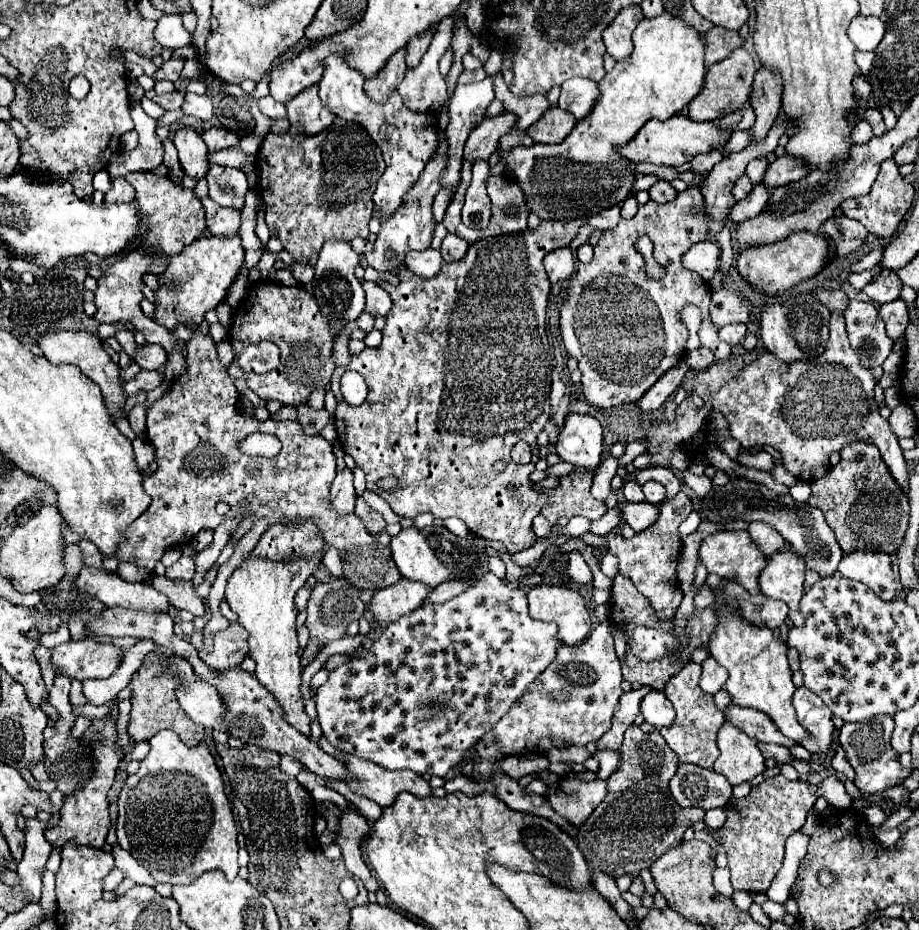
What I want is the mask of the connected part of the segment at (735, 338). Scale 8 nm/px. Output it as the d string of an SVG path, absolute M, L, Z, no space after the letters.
M731 323L731 325L725 325L725 327L719 329L719 337L721 337L725 343L729 343L731 347L741 345L745 333L747 333L747 327L741 325L741 323Z

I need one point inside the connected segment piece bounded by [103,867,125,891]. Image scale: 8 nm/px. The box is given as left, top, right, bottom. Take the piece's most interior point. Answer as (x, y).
(115, 877)

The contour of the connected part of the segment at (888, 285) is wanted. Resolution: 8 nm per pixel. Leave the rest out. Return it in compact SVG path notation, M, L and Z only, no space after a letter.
M883 269L869 285L863 287L863 293L869 297L871 303L883 305L883 303L899 299L901 289L903 289L903 283L901 283L899 275L895 271Z

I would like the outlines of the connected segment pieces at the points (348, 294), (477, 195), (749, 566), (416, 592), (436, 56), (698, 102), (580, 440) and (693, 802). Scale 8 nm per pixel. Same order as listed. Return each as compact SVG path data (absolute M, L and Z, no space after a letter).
M329 241L323 245L323 249L319 251L319 261L315 265L315 279L313 279L313 295L317 299L317 303L321 305L321 313L325 313L325 317L329 317L329 321L341 321L341 331L343 331L343 323L355 321L365 307L365 293L361 283L355 277L355 267L359 265L359 255L351 249L351 245L347 241Z
M475 161L473 163L473 181L465 195L463 205L463 223L471 229L485 229L491 219L491 201L485 191L485 183L489 177L489 165L487 161Z
M719 531L719 533L707 535L701 543L699 559L703 561L703 565L707 567L709 573L717 573L719 577L733 579L735 583L745 587L751 595L759 593L757 577L759 577L761 569L767 565L767 557L765 557L765 553L761 553L757 549L757 545L753 543L753 539L749 537L747 531Z
M401 579L399 583L377 591L369 603L369 613L373 615L375 627L387 627L389 623L397 621L399 617L411 613L413 609L421 607L429 593L427 585L417 581Z
M447 17L439 23L437 33L421 63L415 69L407 71L405 79L397 87L397 93L401 95L403 103L415 109L415 113L433 113L437 109L433 103L443 103L447 97L445 77L439 73L437 63L445 53L445 49L451 45L451 39L453 39L453 17Z
M743 47L735 49L729 57L709 67L709 71L705 73L705 85L701 87L701 93L697 93L697 97L693 97L693 101L687 105L689 117L693 121L719 121L729 111L735 111L749 99L753 75L755 75L755 63L751 55Z
M569 413L555 449L561 461L573 463L575 467L585 467L589 471L597 469L603 461L601 423L591 415Z
M681 763L671 779L671 793L681 807L725 807L731 799L731 785L715 771Z

